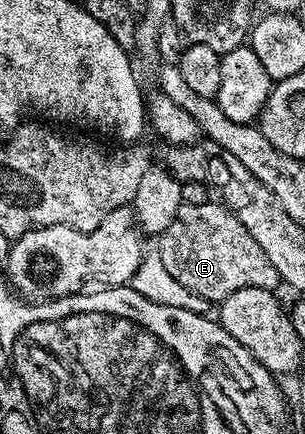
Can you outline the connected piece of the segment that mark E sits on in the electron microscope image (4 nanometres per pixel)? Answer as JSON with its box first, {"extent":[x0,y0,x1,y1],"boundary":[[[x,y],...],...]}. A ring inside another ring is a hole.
{"extent":[158,200,281,304],"boundary":[[[209,200],[206,204],[178,208],[174,224],[158,235],[162,264],[166,264],[170,276],[174,276],[178,284],[190,288],[190,292],[198,292],[198,296],[210,304],[223,302],[226,296],[238,292],[238,288],[257,286],[275,291],[281,280],[274,264],[270,264],[266,252],[262,252],[254,236],[250,236],[235,213],[227,205],[217,202]]]}

